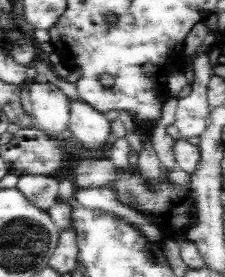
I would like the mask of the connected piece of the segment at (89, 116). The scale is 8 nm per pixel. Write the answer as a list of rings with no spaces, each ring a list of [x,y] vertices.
[[[69,99],[69,125],[73,137],[93,153],[105,151],[105,143],[111,135],[111,123],[103,113],[87,105],[83,99]]]

